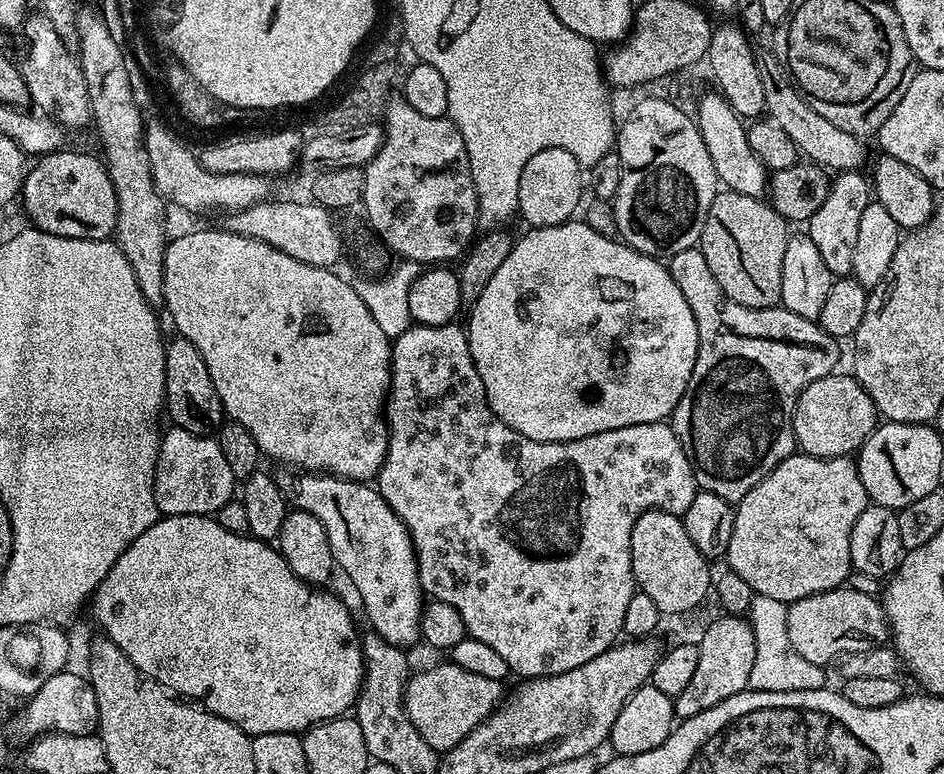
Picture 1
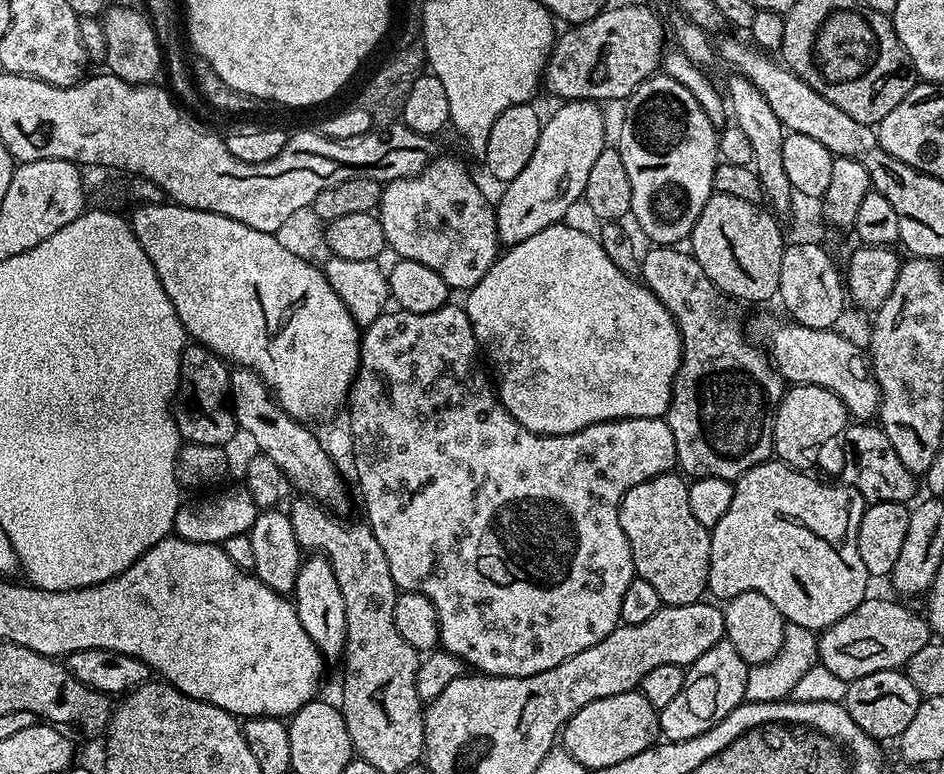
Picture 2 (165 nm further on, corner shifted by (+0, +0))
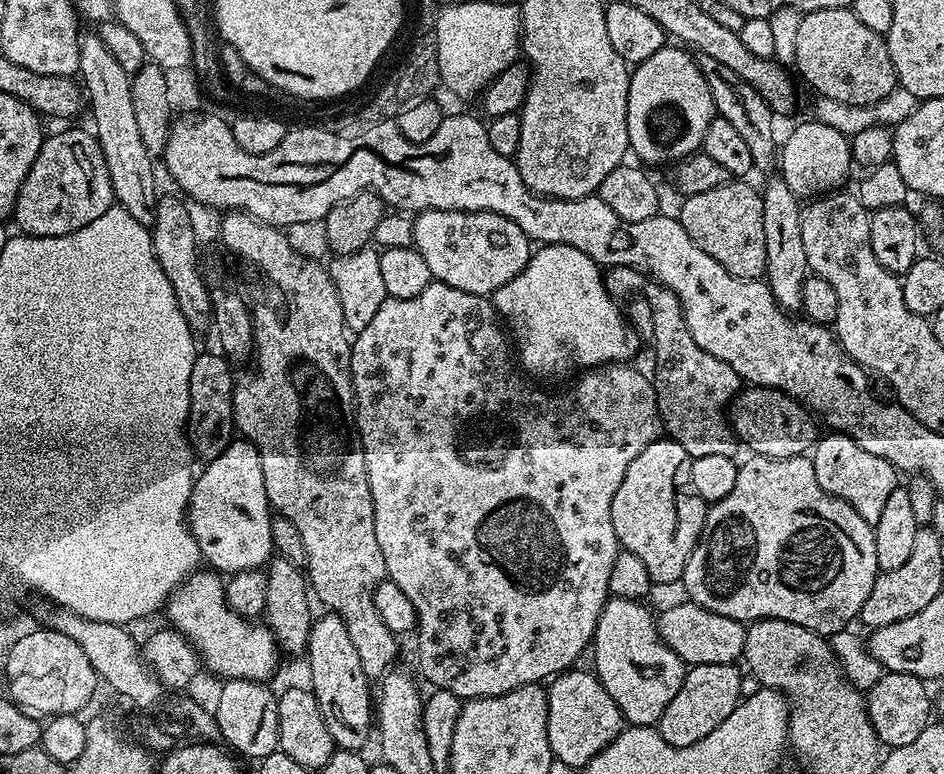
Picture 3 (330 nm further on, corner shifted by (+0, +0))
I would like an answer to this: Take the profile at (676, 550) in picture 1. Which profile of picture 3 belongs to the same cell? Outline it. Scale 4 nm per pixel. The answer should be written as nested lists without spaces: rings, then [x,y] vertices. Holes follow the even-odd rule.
[[[661,438],[650,442],[634,462],[630,462],[630,470],[626,470],[626,478],[622,478],[622,486],[614,490],[614,502],[610,502],[610,522],[614,522],[614,534],[618,538],[621,549],[634,554],[646,566],[653,585],[672,584],[681,579],[686,570],[686,562],[698,542],[704,529],[704,519],[709,505],[694,490],[694,482],[690,478],[690,470],[694,457],[686,454],[682,446],[671,438]]]

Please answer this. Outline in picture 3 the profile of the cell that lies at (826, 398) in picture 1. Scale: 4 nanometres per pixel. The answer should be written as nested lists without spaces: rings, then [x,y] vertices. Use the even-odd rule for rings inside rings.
[[[745,387],[736,393],[727,413],[728,422],[732,425],[737,441],[743,447],[745,444],[749,448],[747,450],[749,453],[758,456],[770,458],[803,456],[818,439],[817,421],[813,413],[792,397],[773,388]]]

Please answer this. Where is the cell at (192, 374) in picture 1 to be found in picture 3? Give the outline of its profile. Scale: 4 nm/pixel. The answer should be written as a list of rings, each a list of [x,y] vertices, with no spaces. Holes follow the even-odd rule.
[[[201,351],[194,362],[194,370],[190,370],[190,410],[188,411],[188,442],[192,451],[201,461],[207,462],[218,458],[226,446],[234,439],[232,423],[232,376],[233,365],[225,360],[219,351]]]

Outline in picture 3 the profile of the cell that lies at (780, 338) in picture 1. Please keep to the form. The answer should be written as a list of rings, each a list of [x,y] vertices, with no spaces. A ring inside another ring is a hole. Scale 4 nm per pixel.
[[[611,266],[603,273],[604,285],[606,290],[613,298],[631,297],[633,294],[639,294],[643,299],[650,302],[650,311],[654,314],[654,338],[651,343],[656,347],[656,376],[654,383],[656,385],[656,405],[660,411],[660,423],[663,431],[671,439],[686,450],[694,458],[705,456],[706,454],[726,454],[735,457],[737,455],[738,441],[733,433],[732,425],[728,422],[728,409],[736,393],[741,391],[742,381],[740,375],[726,362],[714,358],[714,354],[706,354],[698,342],[694,342],[694,334],[686,326],[686,318],[678,298],[669,288],[656,283],[651,276],[645,276],[636,268],[627,268],[626,266]]]

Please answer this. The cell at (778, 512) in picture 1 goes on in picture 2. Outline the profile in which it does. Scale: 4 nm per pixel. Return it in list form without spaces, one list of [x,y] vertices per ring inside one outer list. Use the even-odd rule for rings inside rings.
[[[769,458],[764,463],[746,470],[735,480],[734,498],[730,498],[730,506],[727,508],[726,514],[722,514],[722,518],[718,518],[718,522],[710,530],[712,541],[710,542],[708,592],[711,595],[716,595],[715,599],[720,602],[747,592],[766,594],[766,598],[770,598],[770,602],[774,602],[774,606],[778,606],[778,610],[784,615],[787,623],[813,630],[823,630],[834,626],[834,622],[846,618],[846,614],[850,614],[850,610],[857,608],[863,600],[869,599],[868,583],[870,583],[870,577],[866,565],[862,563],[862,554],[858,554],[858,526],[862,522],[866,501],[857,488],[851,487],[847,483],[823,484],[822,481],[815,480],[814,477],[808,475],[812,474],[799,468],[791,468],[790,465],[775,458]]]

